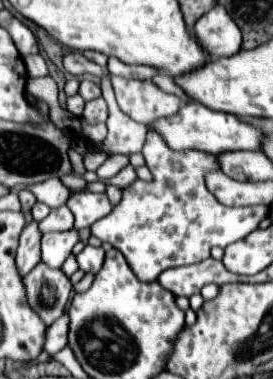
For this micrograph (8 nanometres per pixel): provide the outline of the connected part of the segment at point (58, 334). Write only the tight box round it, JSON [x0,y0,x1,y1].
[44,314,68,356]

